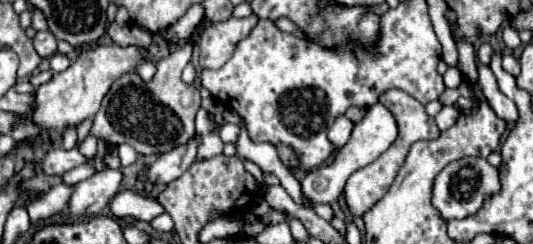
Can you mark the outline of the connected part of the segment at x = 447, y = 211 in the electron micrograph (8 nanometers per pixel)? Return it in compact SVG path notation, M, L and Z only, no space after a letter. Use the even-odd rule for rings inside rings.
M462 157L450 165L446 165L434 179L434 187L432 187L432 205L436 207L436 211L440 213L440 217L444 217L444 221L452 221L452 219L464 219L468 215L474 215L484 199L488 195L498 193L500 189L500 175L498 169L494 169L486 159L482 157Z

